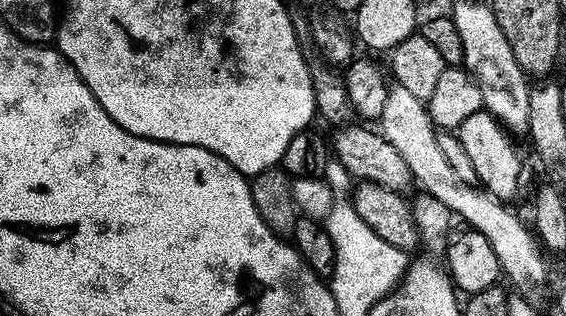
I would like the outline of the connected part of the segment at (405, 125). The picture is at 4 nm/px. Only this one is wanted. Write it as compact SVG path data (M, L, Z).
M393 85L388 98L384 102L384 112L378 119L378 126L383 138L386 138L408 164L411 177L422 186L421 191L444 204L458 219L462 218L473 230L485 235L495 249L497 260L500 261L503 273L520 290L528 291L540 287L546 280L546 262L542 256L537 237L525 224L508 208L503 201L475 185L459 180L447 157L440 150L437 131L430 119L423 101L413 96L408 88Z

